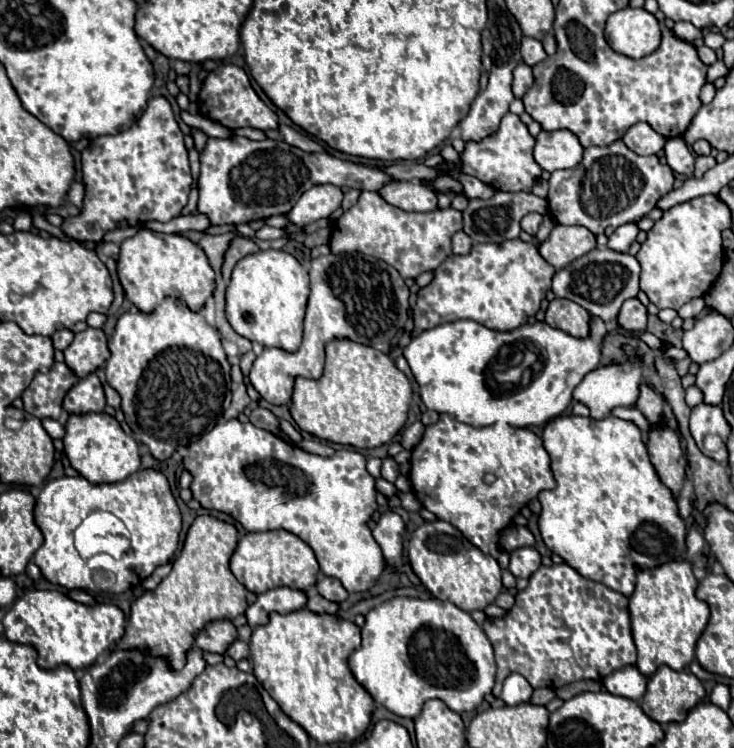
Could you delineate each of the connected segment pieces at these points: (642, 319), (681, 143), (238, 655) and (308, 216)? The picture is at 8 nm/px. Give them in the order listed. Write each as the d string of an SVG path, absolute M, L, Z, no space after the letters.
M633 297L633 299L627 299L619 311L619 317L617 317L619 325L627 331L645 331L645 325L647 325L647 309L645 305Z
M671 137L665 143L665 155L667 155L667 163L675 173L681 173L685 177L693 175L693 163L695 163L695 155L691 153L691 149L687 147L683 137Z
M235 639L227 649L225 649L225 655L229 655L229 657L233 657L235 661L239 661L239 659L247 659L249 657L249 649L247 649L247 643L243 643L241 639Z
M315 185L309 191L301 195L301 199L295 203L295 207L287 213L287 219L295 225L307 225L315 223L323 217L329 217L333 211L341 207L343 193L335 185Z

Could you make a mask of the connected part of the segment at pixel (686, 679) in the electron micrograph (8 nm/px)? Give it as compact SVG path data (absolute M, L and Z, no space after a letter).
M661 665L647 681L647 693L641 701L643 711L657 723L677 723L705 697L701 681L687 671L673 671Z

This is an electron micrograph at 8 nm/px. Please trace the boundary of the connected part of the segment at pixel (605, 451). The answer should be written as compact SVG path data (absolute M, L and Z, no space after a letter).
M557 417L547 423L543 431L543 447L551 457L557 487L549 493L537 495L541 503L539 531L545 545L563 557L567 565L583 577L629 597L639 569L687 559L687 527L679 515L677 499L659 479L653 463L649 461L647 447L635 423L619 417L607 417L607 421L591 421L589 417Z

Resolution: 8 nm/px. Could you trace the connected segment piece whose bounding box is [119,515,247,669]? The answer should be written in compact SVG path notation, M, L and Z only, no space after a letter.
M209 515L195 517L187 531L185 545L179 557L173 561L171 573L157 585L157 589L145 593L131 605L131 617L127 631L119 643L123 649L147 645L151 653L167 655L179 669L183 655L193 645L193 637L207 621L235 619L247 609L247 589L235 579L229 569L229 559L237 547L237 529L231 523L219 521Z

